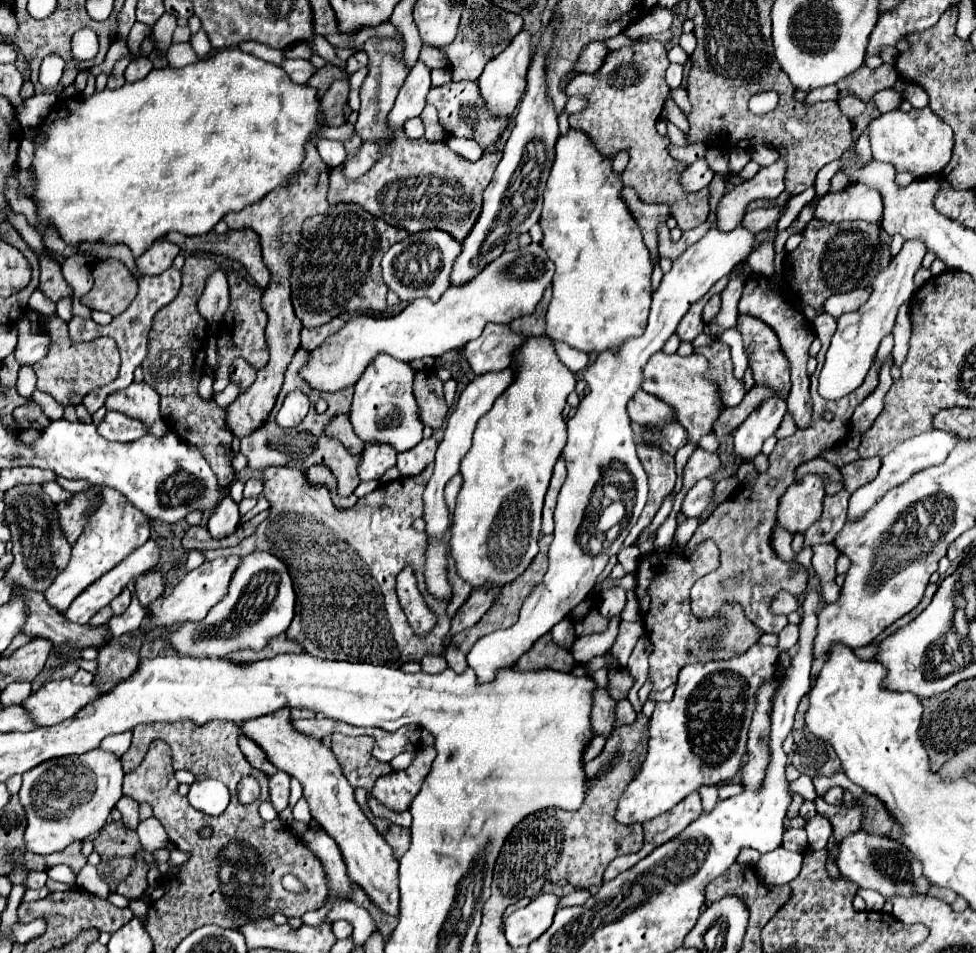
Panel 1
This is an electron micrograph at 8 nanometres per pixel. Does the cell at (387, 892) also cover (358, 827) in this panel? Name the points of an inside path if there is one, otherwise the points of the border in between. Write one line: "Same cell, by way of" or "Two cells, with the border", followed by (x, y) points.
Same cell, by way of (388, 878), (362, 853)

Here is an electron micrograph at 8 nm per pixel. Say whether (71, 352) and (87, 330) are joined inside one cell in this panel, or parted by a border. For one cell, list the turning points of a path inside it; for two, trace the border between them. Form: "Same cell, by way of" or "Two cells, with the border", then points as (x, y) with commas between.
Two cells, with the border (68, 322), (71, 341), (90, 342), (99, 337), (111, 337), (117, 344), (120, 353)

